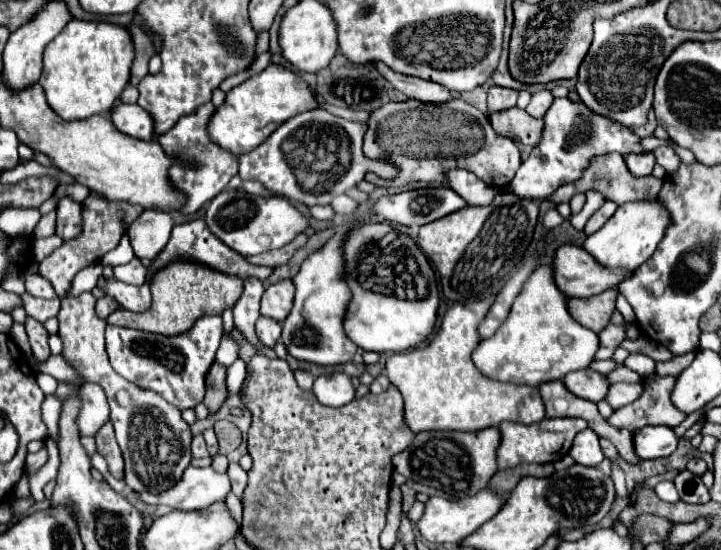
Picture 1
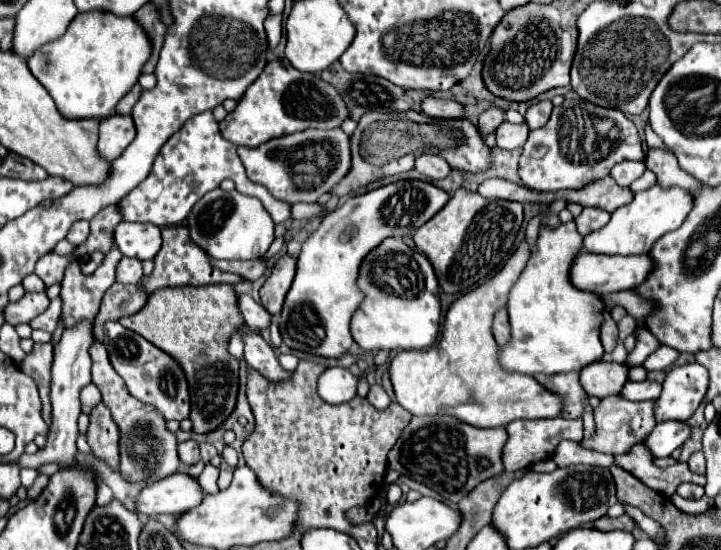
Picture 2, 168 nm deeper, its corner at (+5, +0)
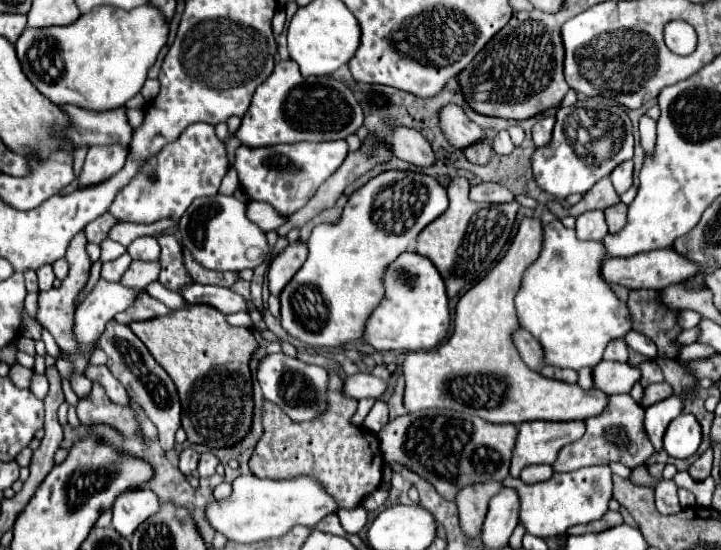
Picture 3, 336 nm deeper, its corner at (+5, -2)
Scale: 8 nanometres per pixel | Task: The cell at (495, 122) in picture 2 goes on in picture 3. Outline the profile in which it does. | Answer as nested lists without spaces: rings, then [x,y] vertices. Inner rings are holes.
[[[483,139],[481,143],[473,143],[471,147],[465,147],[463,153],[465,153],[465,157],[467,157],[471,163],[483,165],[483,163],[487,163],[487,159],[489,159],[491,153],[493,153],[491,141],[489,141],[489,139]]]

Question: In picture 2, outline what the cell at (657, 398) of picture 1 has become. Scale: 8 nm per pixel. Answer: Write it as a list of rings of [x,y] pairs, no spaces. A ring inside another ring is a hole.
[[[611,395],[607,399],[601,399],[599,407],[593,409],[595,415],[595,435],[591,439],[581,439],[579,443],[587,449],[593,451],[601,451],[601,453],[613,453],[613,455],[621,455],[627,453],[629,447],[643,443],[647,433],[651,433],[651,429],[655,427],[655,417],[653,417],[653,401],[627,401],[619,395]]]

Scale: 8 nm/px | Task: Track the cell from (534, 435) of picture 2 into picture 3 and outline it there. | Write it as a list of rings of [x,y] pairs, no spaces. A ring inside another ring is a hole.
[[[529,421],[519,425],[517,445],[511,459],[511,477],[519,477],[521,469],[535,463],[555,463],[561,447],[581,439],[585,433],[583,421]]]

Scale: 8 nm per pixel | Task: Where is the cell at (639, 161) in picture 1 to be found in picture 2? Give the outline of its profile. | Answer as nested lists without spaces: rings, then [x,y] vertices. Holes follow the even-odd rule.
[[[621,161],[611,169],[609,175],[615,179],[615,183],[619,183],[619,187],[629,187],[635,179],[643,175],[643,171],[645,171],[643,161]]]

